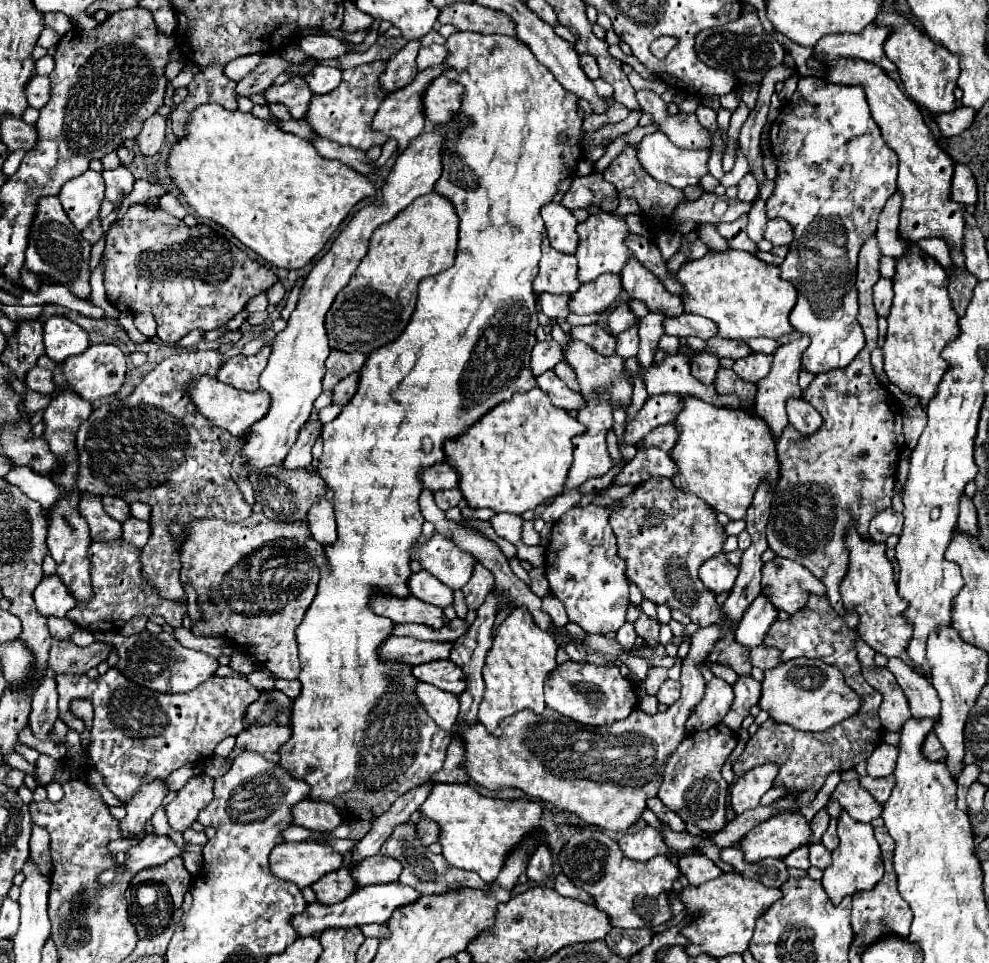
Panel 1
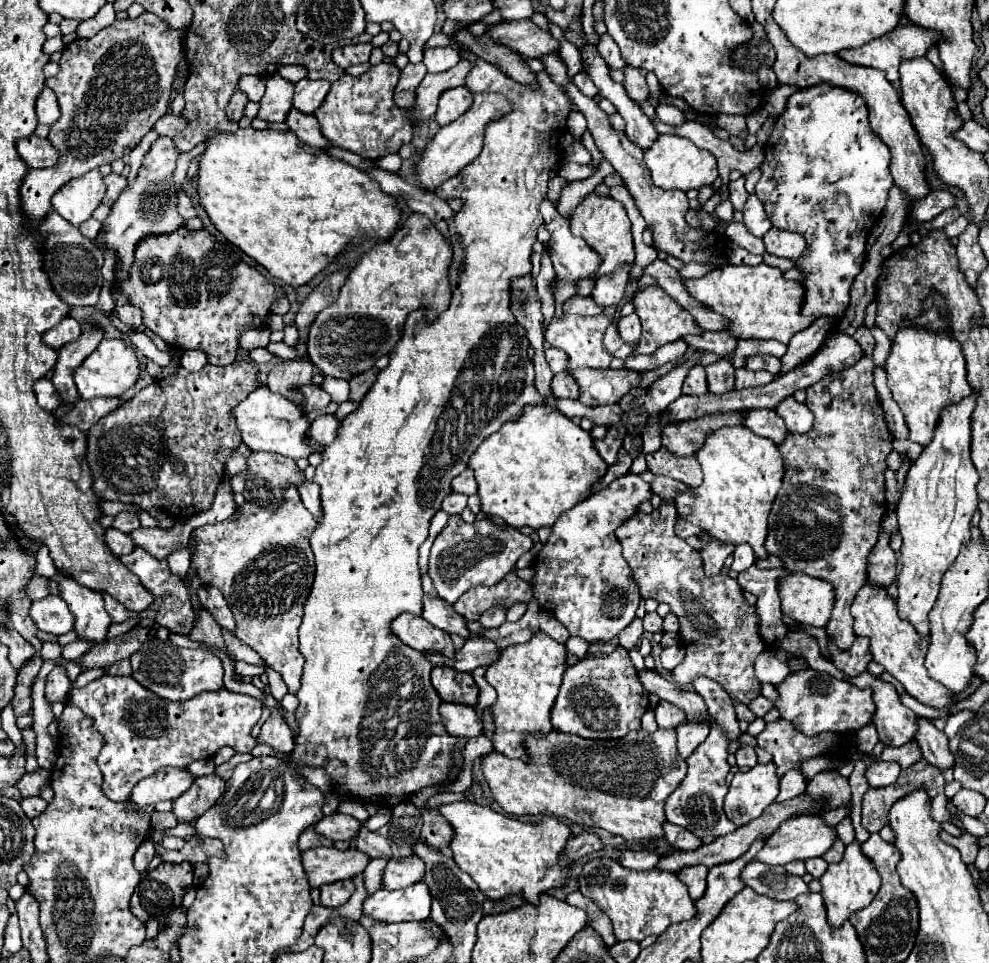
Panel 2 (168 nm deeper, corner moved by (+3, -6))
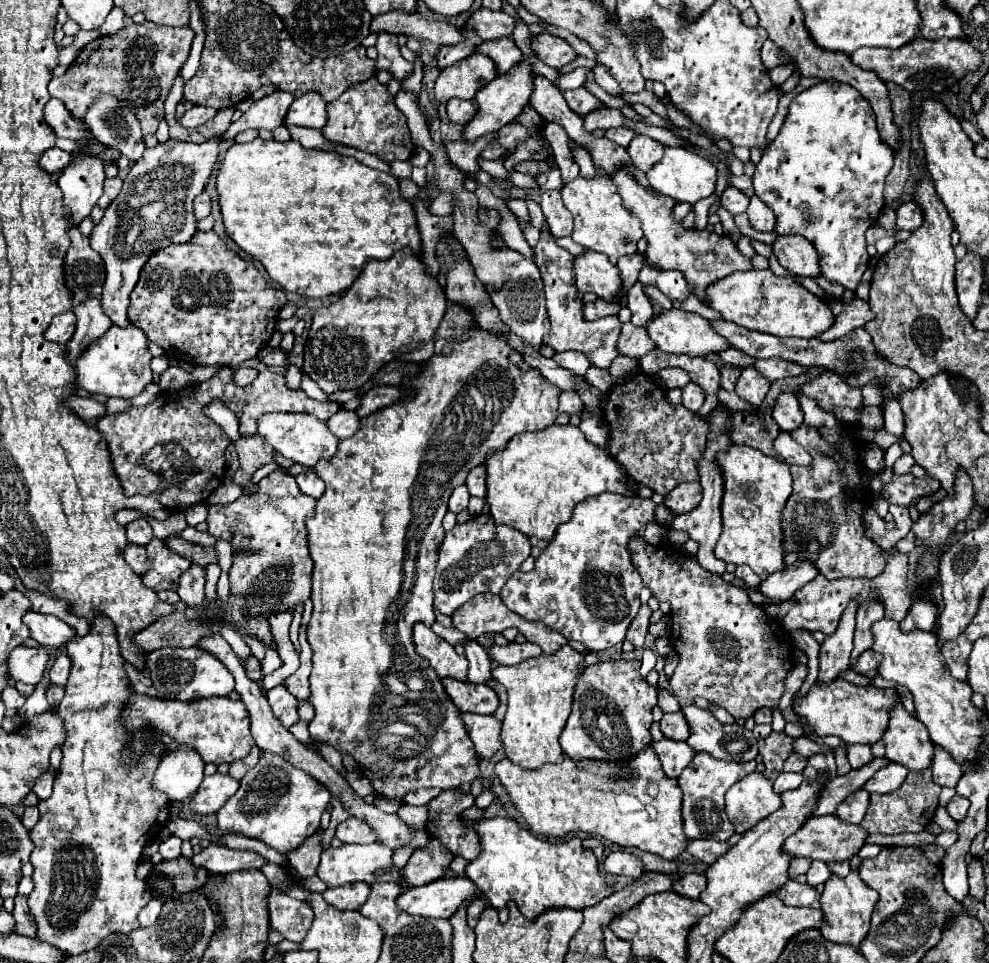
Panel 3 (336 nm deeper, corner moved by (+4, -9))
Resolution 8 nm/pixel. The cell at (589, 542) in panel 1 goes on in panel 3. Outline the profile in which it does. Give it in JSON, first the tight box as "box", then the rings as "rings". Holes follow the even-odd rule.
{"box":[499,492,655,652],"rings":[[[611,492],[585,498],[575,506],[571,520],[561,524],[553,540],[547,544],[547,548],[541,550],[539,558],[535,560],[535,568],[531,572],[517,570],[507,580],[507,584],[499,594],[501,600],[509,610],[517,612],[525,620],[541,620],[545,622],[545,626],[563,634],[567,640],[577,640],[587,648],[591,648],[593,652],[601,652],[605,648],[621,644],[627,626],[631,624],[641,606],[639,592],[643,588],[641,576],[631,564],[627,542],[633,534],[643,534],[645,524],[655,520],[653,512],[655,504],[651,498],[623,496]]]}

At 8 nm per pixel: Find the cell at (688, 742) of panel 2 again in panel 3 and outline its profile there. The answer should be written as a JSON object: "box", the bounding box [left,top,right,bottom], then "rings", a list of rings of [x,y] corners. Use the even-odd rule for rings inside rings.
{"box":[653,738,697,778],"rings":[[[663,738],[659,742],[653,742],[653,748],[655,748],[657,756],[661,758],[663,770],[665,770],[665,774],[669,778],[677,778],[681,774],[681,770],[697,754],[693,748],[687,746],[687,742],[673,742],[669,738]]]}

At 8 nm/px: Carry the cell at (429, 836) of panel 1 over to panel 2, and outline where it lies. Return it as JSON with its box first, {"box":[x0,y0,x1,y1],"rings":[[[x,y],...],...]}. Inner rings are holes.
{"box":[422,809,454,849],"rings":[[[424,809],[424,811],[422,811],[422,819],[424,819],[422,839],[426,839],[426,843],[430,843],[430,847],[444,849],[444,847],[448,847],[448,845],[452,843],[454,829],[452,829],[450,823],[440,815],[438,809]]]}

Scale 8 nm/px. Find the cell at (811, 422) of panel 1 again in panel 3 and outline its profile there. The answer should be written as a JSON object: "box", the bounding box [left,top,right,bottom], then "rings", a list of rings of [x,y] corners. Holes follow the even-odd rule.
{"box":[773,392,803,432],"rings":[[[789,392],[781,394],[777,398],[775,408],[773,408],[773,418],[783,432],[793,432],[797,426],[801,426],[803,424],[803,410],[797,402],[797,396],[789,394]]]}

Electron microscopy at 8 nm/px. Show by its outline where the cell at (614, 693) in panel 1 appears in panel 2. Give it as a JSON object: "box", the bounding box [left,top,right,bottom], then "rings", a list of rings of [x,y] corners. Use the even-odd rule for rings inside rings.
{"box":[552,647,648,739],"rings":[[[618,647],[606,657],[586,657],[580,663],[572,665],[564,673],[564,683],[560,687],[558,699],[552,711],[552,725],[562,733],[572,733],[584,739],[618,739],[630,731],[638,731],[642,715],[648,711],[648,691],[638,679],[638,671],[630,661],[630,655],[624,647]]]}

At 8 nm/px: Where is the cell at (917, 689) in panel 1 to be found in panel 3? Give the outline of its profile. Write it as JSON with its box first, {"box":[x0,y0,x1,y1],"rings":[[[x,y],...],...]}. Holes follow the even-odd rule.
{"box":[931,746,963,788],"rings":[[[935,746],[931,770],[933,770],[933,782],[941,786],[951,786],[951,788],[955,788],[957,780],[963,774],[963,768],[957,762],[953,762],[953,758],[949,758],[949,754],[941,750],[941,746]]]}

